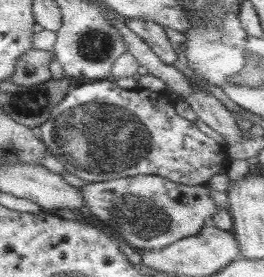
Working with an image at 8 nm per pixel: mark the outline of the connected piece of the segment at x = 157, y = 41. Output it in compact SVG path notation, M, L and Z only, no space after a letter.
M126 18L126 24L159 56L159 59L167 65L174 65L177 52L170 46L169 38L162 26L152 21L139 18Z

